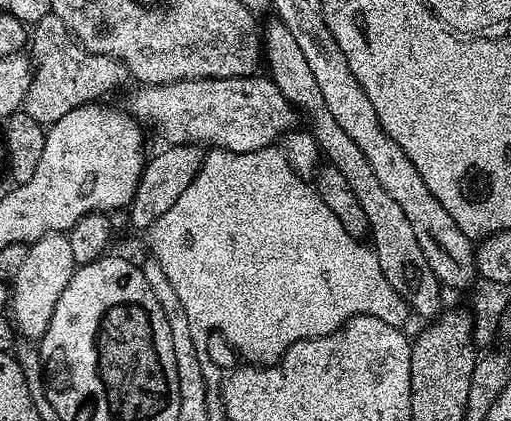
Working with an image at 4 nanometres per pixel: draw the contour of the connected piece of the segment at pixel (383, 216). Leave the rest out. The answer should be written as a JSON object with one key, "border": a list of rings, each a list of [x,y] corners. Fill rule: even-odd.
{"border":[[[281,22],[272,23],[267,31],[266,29],[264,31],[264,59],[268,61],[271,80],[280,87],[281,93],[290,103],[310,119],[310,130],[321,154],[345,177],[350,191],[354,193],[367,217],[370,238],[373,239],[371,239],[372,247],[387,281],[404,298],[413,314],[415,312],[426,317],[425,319],[436,317],[442,309],[440,306],[442,285],[428,266],[428,261],[424,258],[420,243],[417,242],[400,203],[396,201],[394,195],[381,186],[380,179],[376,178],[371,164],[360,151],[360,147],[357,147],[355,141],[340,127],[336,119],[332,118],[332,113],[324,102],[324,95],[316,85],[316,79],[309,68],[308,59],[305,58],[304,51],[297,46],[292,33]]]}

